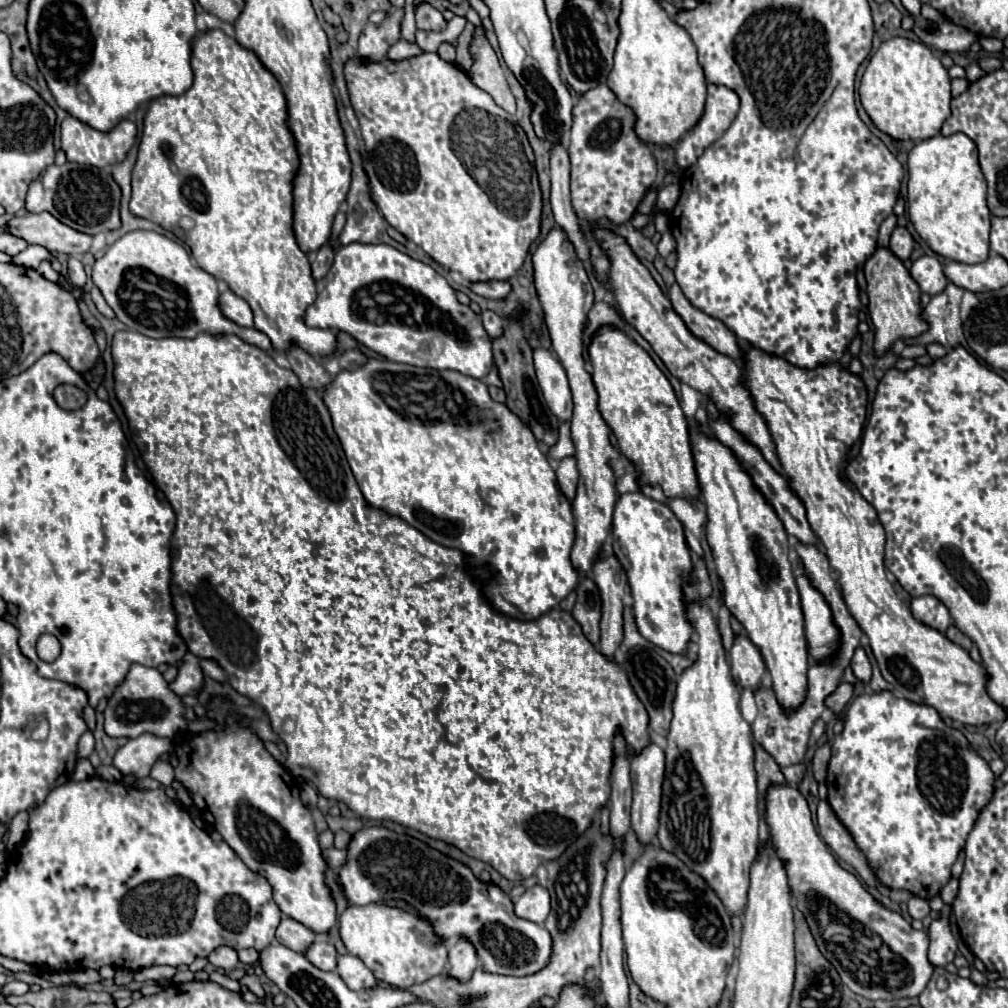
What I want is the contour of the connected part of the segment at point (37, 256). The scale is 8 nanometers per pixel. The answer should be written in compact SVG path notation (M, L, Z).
M29 244L23 252L19 252L17 256L13 256L13 264L25 266L25 268L37 268L41 264L41 260L51 260L55 270L61 268L61 264L49 254L49 250L45 250L43 246L37 246L37 244Z

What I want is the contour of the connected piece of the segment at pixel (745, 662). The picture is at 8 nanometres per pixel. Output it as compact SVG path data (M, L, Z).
M747 634L735 636L735 642L729 650L729 658L731 658L731 674L735 682L741 688L757 690L757 686L761 686L761 676L765 672L765 666L759 648L749 640Z

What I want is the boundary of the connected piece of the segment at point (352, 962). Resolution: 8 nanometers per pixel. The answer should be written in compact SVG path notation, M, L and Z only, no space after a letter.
M351 954L337 956L337 974L351 990L361 990L377 984L373 972L357 956Z

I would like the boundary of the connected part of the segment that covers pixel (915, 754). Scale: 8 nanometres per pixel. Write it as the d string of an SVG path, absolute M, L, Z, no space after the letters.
M891 690L861 694L843 718L843 732L835 736L827 770L829 804L837 820L849 830L871 870L891 890L907 890L931 900L951 878L951 866L973 830L979 812L995 792L995 774L971 742L947 726L935 708L893 698Z

